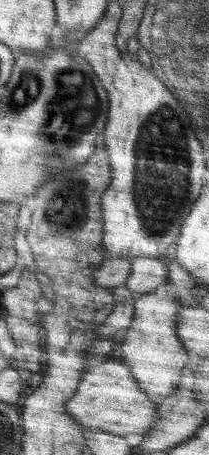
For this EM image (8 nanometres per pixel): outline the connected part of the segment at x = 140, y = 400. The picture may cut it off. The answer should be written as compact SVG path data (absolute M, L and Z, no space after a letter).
M105 361L99 367L93 367L81 379L77 393L69 399L67 411L69 415L73 415L73 419L87 427L97 427L119 436L129 433L145 435L155 425L158 417L157 407L135 383L129 367L119 361Z

